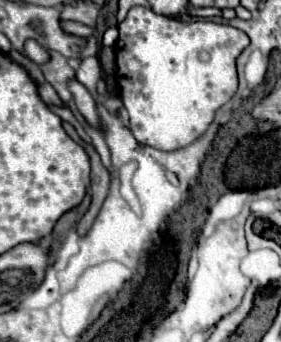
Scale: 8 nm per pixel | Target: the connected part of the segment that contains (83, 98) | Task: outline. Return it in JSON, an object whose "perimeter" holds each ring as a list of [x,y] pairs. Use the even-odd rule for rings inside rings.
{"perimeter":[[[72,78],[72,80],[68,80],[68,90],[72,92],[74,102],[76,102],[78,110],[82,112],[82,116],[88,120],[88,124],[100,126],[100,120],[98,120],[98,114],[96,114],[96,102],[90,96],[90,92],[86,90],[86,86],[80,84],[76,78]]]}

